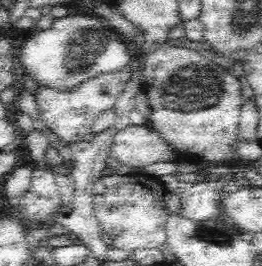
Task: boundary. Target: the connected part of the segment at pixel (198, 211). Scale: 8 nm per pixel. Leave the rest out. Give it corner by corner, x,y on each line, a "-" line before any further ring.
162,176
159,180
167,191
178,195
180,209
177,213
183,218
202,222
221,216
219,200
222,195
219,191
223,187
223,179
209,179
196,184
178,181
174,176

